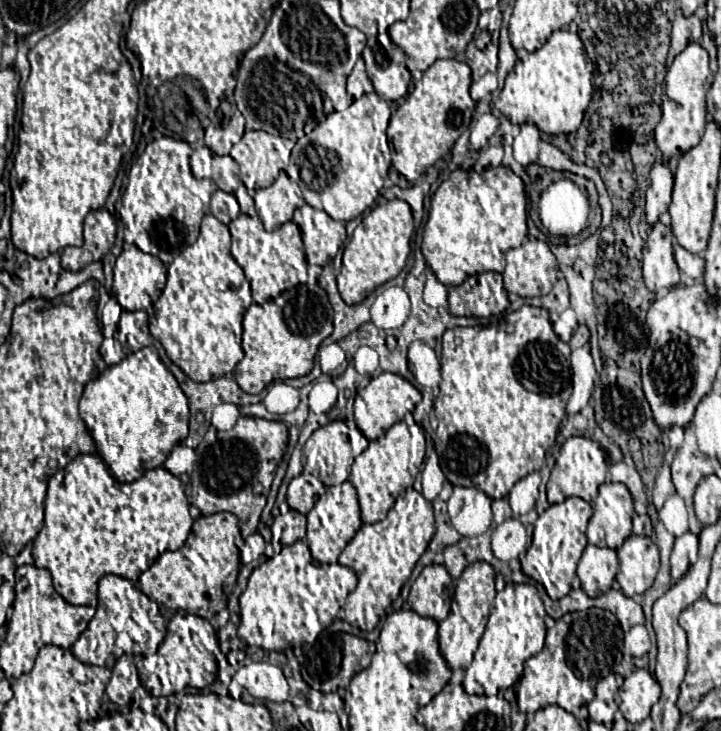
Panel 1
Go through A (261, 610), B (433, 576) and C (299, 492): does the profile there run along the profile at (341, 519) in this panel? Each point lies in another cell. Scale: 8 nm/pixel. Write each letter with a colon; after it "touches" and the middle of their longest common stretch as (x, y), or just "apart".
A: touches (316, 559)
B: apart
C: touches (315, 502)

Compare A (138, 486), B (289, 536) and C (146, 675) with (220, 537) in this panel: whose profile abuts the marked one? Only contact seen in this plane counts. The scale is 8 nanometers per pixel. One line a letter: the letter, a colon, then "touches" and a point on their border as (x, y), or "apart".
A: touches (167, 550)
B: apart
C: touches (191, 613)

